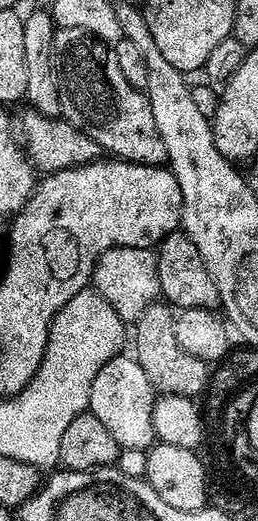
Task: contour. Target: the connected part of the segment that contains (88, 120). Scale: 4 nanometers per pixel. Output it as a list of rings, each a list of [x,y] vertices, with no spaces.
[[[58,29],[53,56],[61,117],[79,131],[91,135],[91,139],[114,158],[140,165],[165,165],[163,140],[151,115],[151,103],[142,90],[127,83],[112,48],[101,39],[85,29]]]

